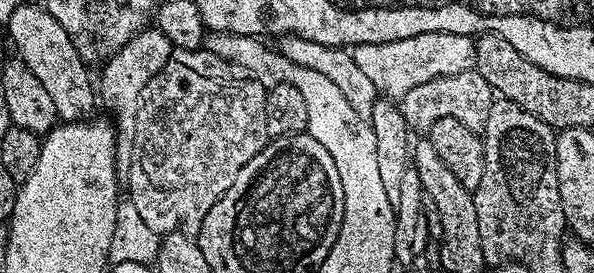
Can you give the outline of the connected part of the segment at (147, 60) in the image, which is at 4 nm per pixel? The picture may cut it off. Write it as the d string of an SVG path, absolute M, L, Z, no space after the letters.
M144 27L135 33L124 45L115 49L102 62L103 78L98 78L97 93L107 104L110 120L115 126L115 169L120 175L126 175L130 171L131 155L133 153L134 127L137 122L137 109L141 91L145 83L153 79L165 67L165 63L171 57L173 46L171 40L160 31L158 27Z

